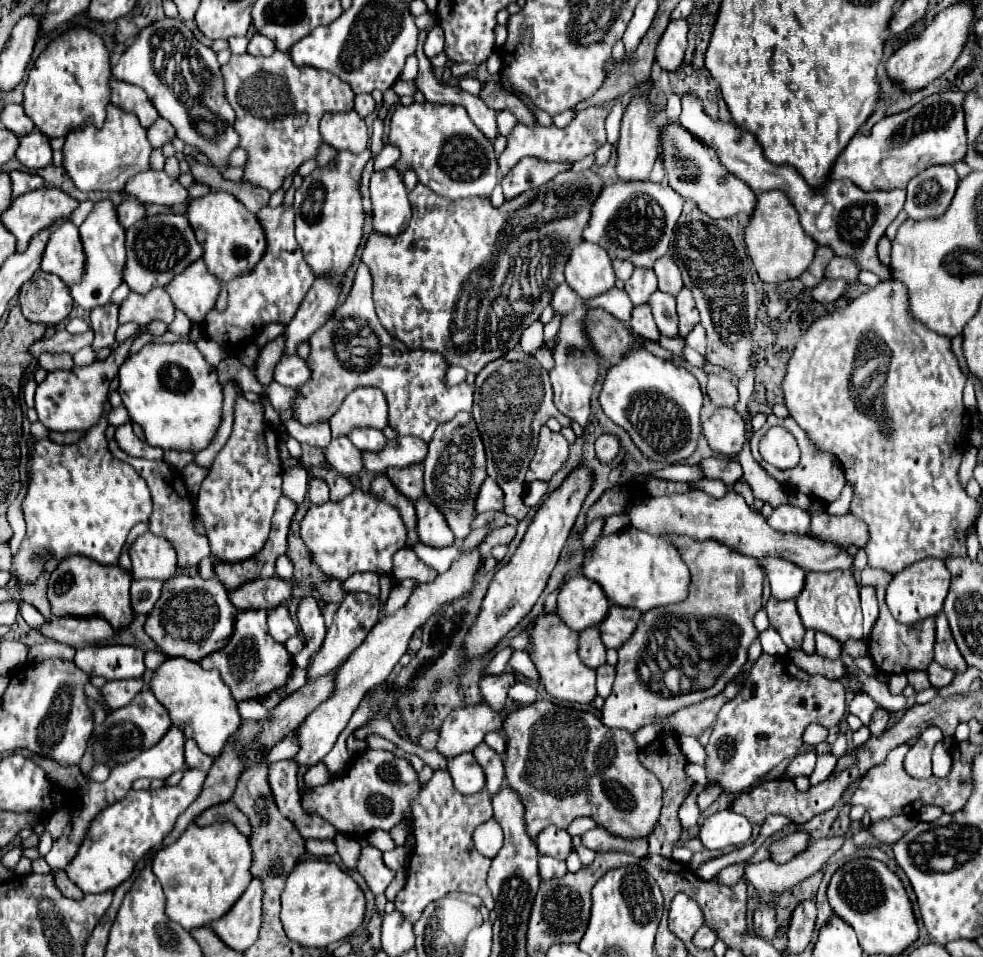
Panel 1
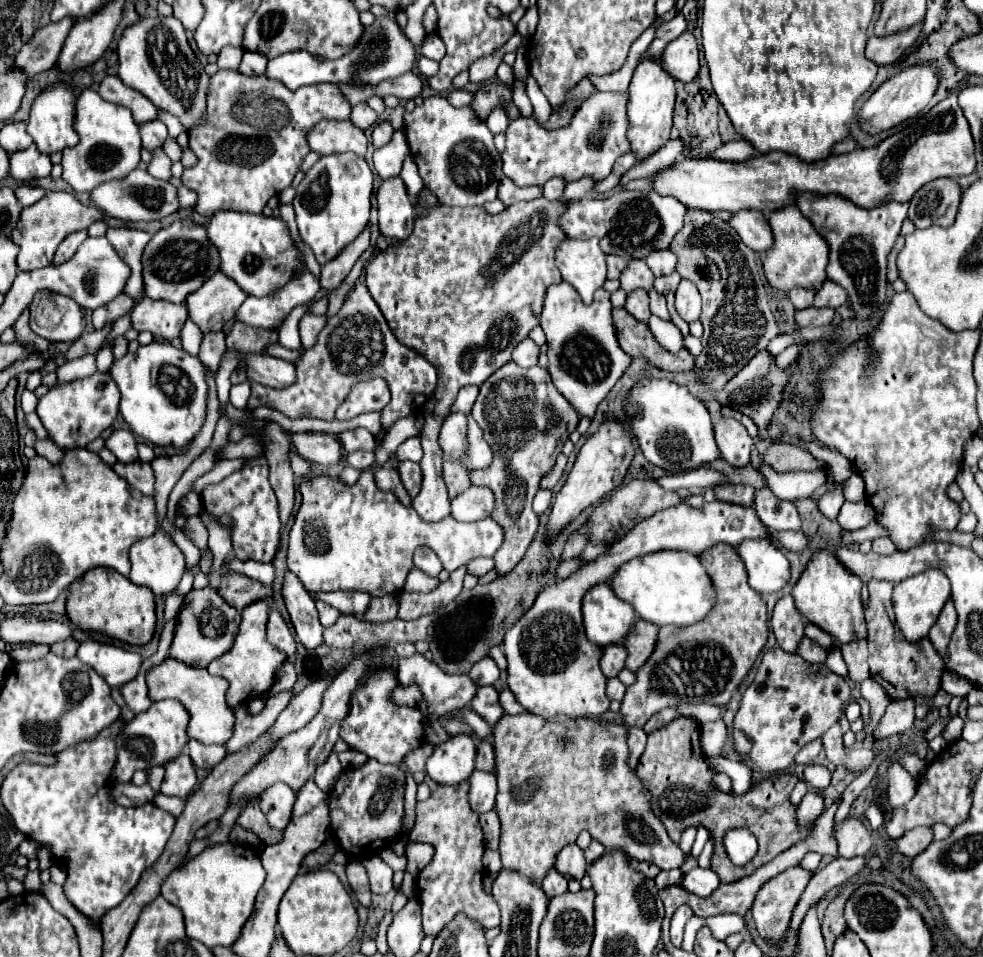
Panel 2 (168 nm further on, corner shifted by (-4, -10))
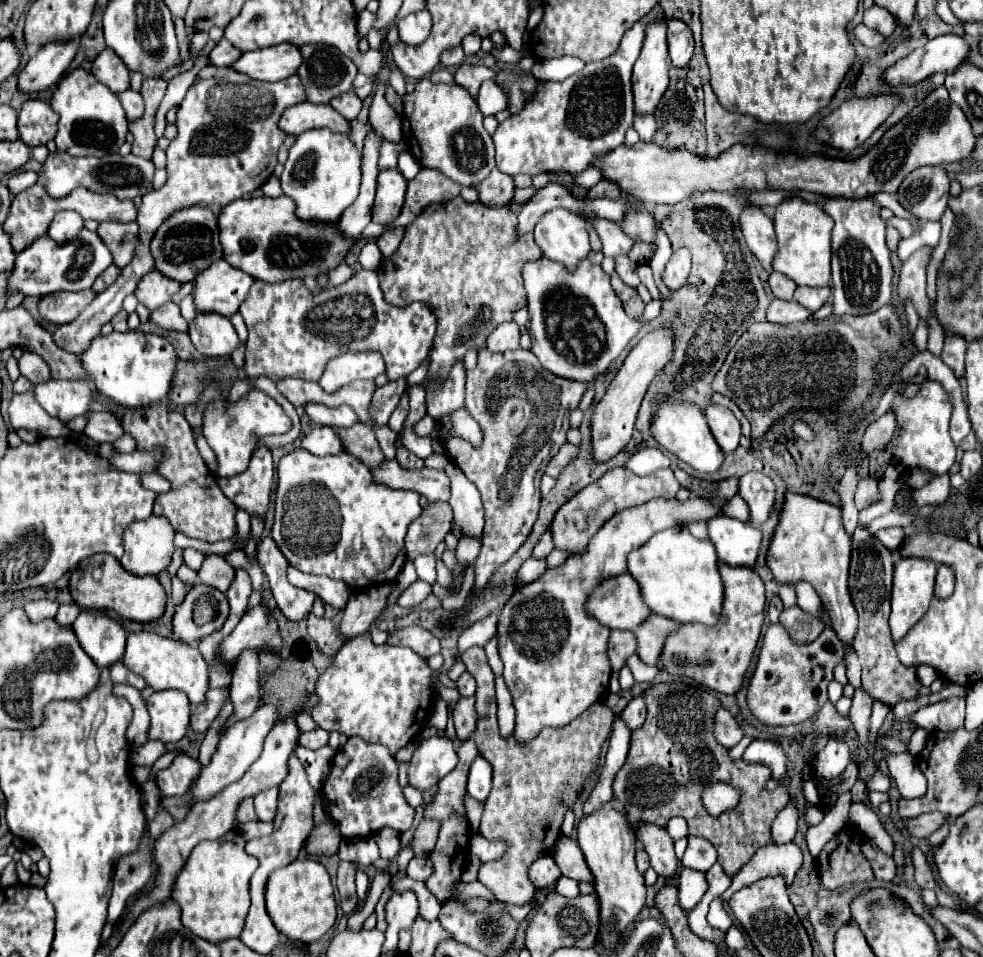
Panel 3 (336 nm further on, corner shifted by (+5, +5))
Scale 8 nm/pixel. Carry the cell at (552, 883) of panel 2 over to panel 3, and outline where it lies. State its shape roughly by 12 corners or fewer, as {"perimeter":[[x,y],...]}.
{"perimeter":[[551,855],[531,863],[527,875],[537,889],[551,887],[561,871]]}

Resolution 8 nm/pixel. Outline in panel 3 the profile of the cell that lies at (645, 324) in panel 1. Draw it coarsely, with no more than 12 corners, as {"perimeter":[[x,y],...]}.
{"perimeter":[[627,255],[617,257],[615,271],[625,285],[637,287],[637,263]]}

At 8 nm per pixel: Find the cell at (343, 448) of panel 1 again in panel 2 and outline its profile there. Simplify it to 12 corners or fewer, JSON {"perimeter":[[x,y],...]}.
{"perimeter":[[292,434],[308,462],[342,462],[342,444],[330,434]]}

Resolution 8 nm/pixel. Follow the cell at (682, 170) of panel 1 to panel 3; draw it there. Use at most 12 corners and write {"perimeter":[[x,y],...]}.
{"perimeter":[[745,209],[741,229],[751,253],[771,271],[777,237],[771,217]]}

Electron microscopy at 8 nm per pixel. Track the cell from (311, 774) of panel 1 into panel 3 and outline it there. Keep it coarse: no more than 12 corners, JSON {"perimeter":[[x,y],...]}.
{"perimeter":[[323,729],[299,735],[299,745],[319,749],[327,745],[329,733]]}

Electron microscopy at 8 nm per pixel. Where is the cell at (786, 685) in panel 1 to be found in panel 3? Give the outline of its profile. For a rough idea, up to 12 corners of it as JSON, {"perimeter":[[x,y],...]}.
{"perimeter":[[827,625],[791,641],[763,635],[749,707],[765,725],[797,725],[827,701],[845,647]]}

